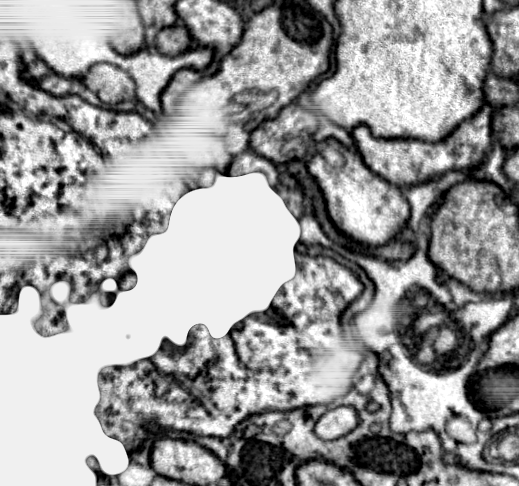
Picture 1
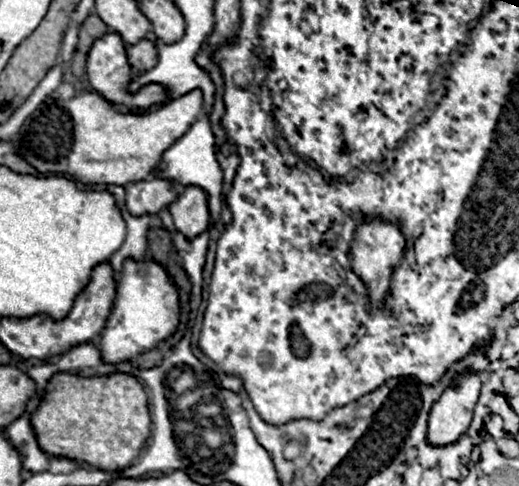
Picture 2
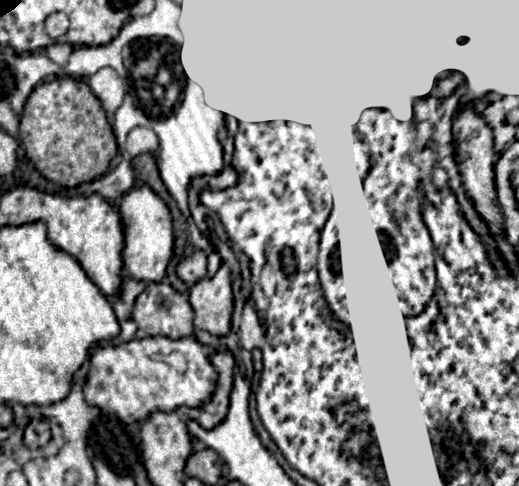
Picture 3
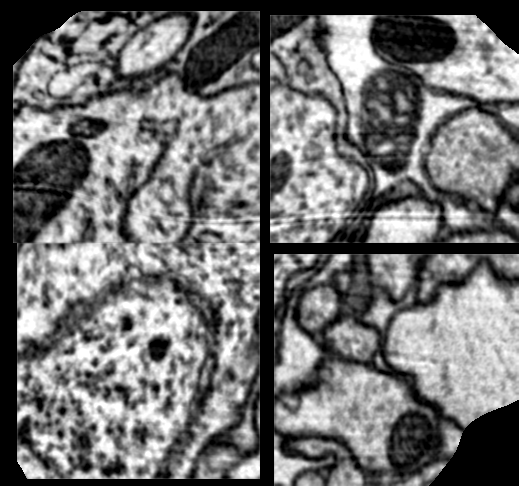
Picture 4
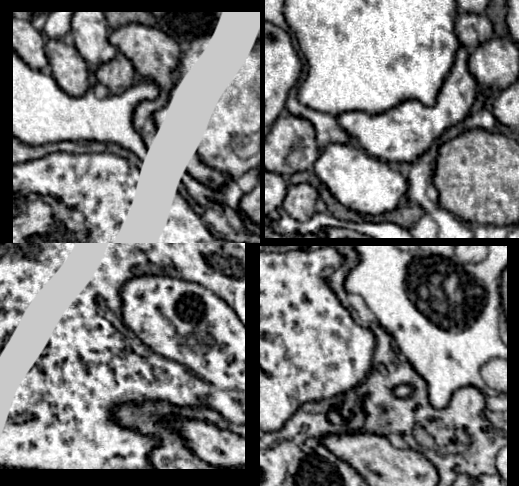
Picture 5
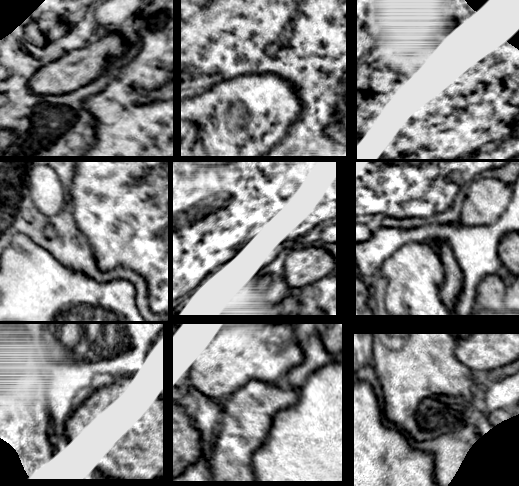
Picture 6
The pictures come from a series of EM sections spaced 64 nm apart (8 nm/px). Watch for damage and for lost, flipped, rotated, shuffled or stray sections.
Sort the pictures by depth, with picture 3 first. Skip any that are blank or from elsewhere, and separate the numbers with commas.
3, 5, 1, 6, 4, 2

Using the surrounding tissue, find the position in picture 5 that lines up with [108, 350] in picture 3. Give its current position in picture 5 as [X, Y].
[291, 78]

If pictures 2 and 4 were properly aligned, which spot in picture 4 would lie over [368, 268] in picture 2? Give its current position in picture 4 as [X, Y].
[173, 202]

